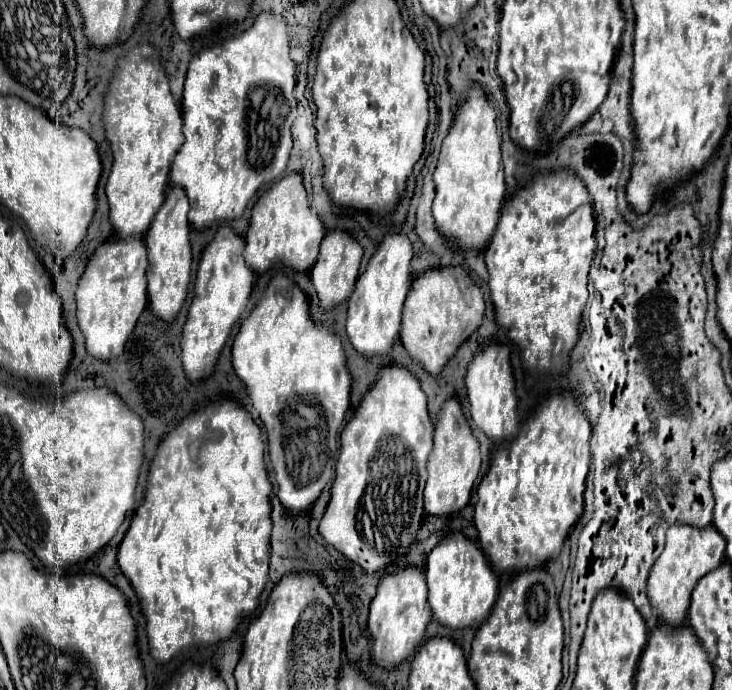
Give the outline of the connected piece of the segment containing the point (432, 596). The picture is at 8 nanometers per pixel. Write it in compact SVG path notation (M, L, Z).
M452 532L442 538L426 560L428 578L428 602L432 606L434 618L448 628L468 628L478 626L490 614L496 594L498 580L484 556L484 552L470 542L464 534Z

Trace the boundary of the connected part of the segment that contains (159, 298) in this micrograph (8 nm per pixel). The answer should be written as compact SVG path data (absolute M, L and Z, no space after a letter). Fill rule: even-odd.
M172 186L166 192L164 204L156 212L150 230L146 232L146 248L148 248L148 300L150 310L166 320L172 322L186 298L186 290L190 284L190 266L192 266L192 248L190 248L190 224L188 224L188 200L182 188Z

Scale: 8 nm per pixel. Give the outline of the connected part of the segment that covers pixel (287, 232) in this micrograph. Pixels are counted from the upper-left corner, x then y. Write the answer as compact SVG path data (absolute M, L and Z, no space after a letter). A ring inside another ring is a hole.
M288 174L268 192L264 192L254 204L250 228L246 234L244 260L254 272L266 272L276 262L284 262L296 270L310 270L318 258L322 238L324 224L308 206L302 176Z

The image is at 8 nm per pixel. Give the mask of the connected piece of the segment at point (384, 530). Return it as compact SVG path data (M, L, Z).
M390 364L390 366L384 366L378 370L376 374L376 380L372 384L372 388L368 390L368 394L362 398L358 410L356 410L356 416L346 424L346 428L342 430L340 434L340 458L336 462L336 478L334 478L334 484L332 484L332 490L330 490L330 502L328 502L328 508L326 508L326 514L320 522L320 534L324 536L324 540L328 544L332 544L338 552L342 552L348 560L360 564L366 572L376 572L388 564L394 564L400 558L404 558L408 546L414 542L416 538L416 532L420 528L420 520L424 516L424 502L422 502L422 490L424 490L424 484L426 484L426 458L428 454L432 452L432 436L434 436L434 426L432 426L432 420L428 416L428 408L426 408L426 394L422 392L418 380L402 366L398 364Z

